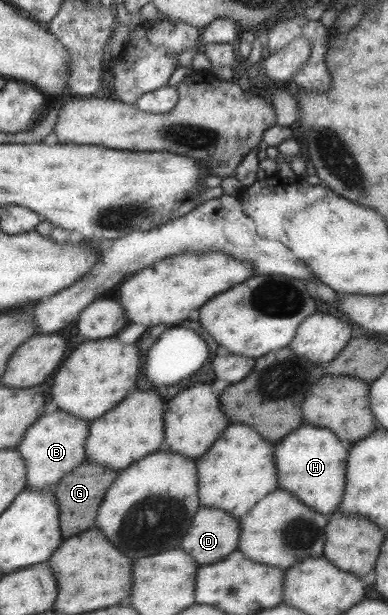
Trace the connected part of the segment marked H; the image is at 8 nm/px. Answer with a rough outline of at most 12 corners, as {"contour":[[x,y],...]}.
{"contour":[[305,422],[275,443],[279,488],[324,515],[350,441]]}

